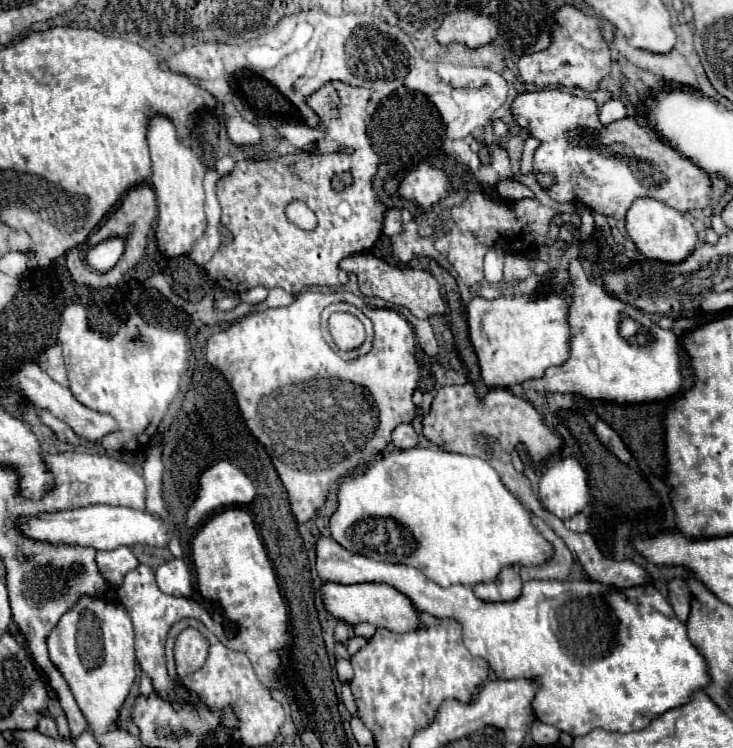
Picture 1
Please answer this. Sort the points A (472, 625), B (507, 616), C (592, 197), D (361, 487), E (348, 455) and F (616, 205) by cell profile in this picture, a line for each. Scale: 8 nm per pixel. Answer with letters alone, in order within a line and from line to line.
A B
C F
D
E

